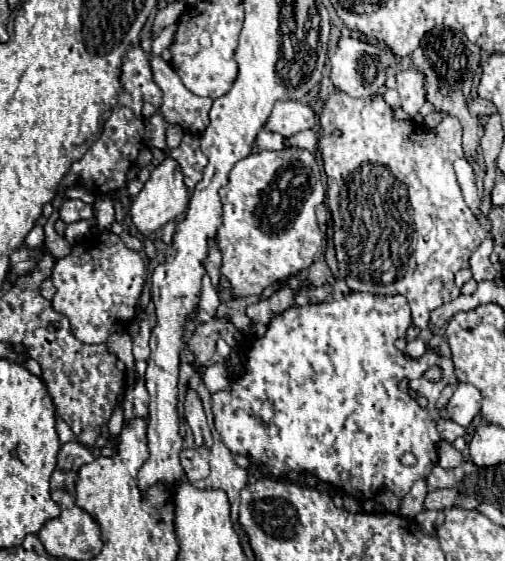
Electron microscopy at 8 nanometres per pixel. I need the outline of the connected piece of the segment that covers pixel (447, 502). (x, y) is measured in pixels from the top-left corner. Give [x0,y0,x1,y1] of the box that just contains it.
[425,489,455,509]

